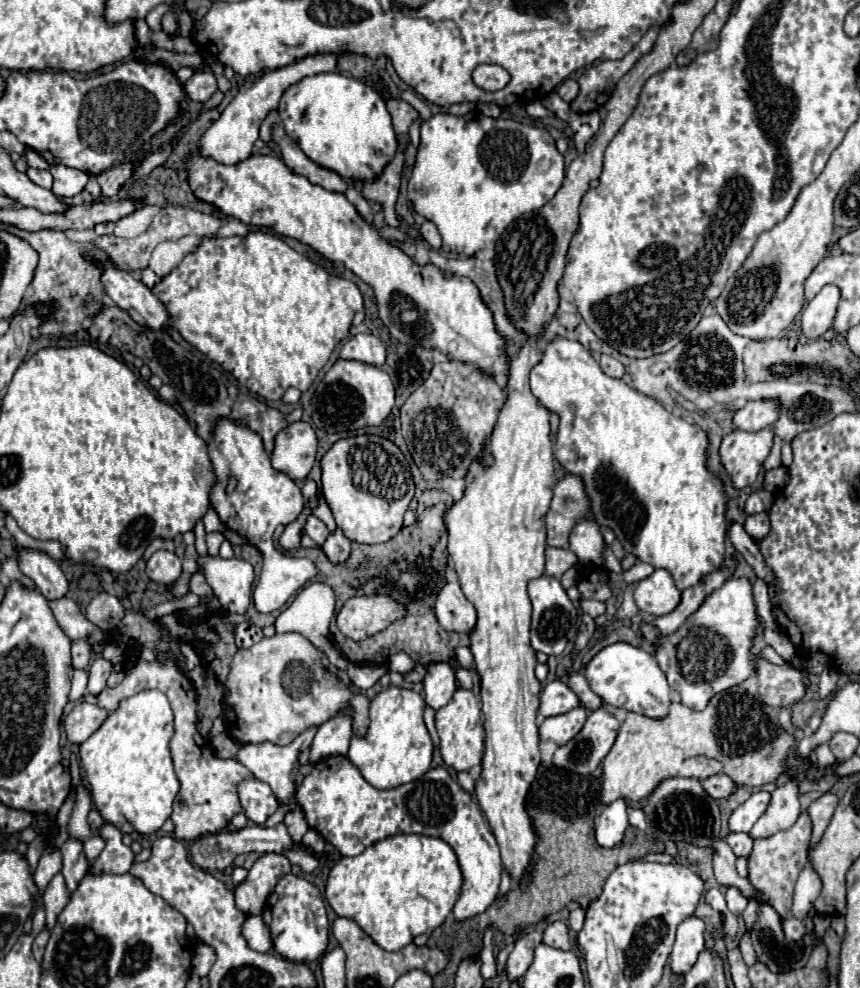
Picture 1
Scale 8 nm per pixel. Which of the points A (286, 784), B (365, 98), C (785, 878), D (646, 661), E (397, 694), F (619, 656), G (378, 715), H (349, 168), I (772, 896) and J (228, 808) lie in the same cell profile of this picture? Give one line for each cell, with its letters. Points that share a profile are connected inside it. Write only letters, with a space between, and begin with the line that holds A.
A
B H
C I
D F
E G
J

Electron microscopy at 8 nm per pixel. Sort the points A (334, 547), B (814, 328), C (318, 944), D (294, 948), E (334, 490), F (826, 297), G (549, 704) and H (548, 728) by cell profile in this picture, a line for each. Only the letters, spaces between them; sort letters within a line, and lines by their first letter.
A
B F
C D
E
G
H

